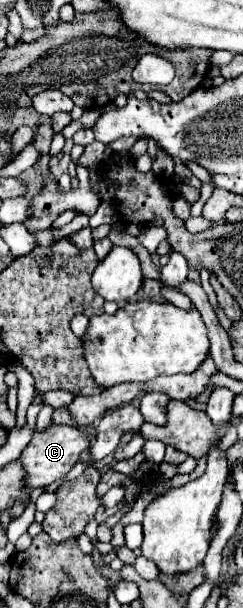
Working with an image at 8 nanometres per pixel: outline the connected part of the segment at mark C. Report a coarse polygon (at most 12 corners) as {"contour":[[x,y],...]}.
{"contour":[[38,403],[28,409],[36,431],[20,461],[26,485],[46,487],[90,449],[90,437],[70,425],[36,429]]}

